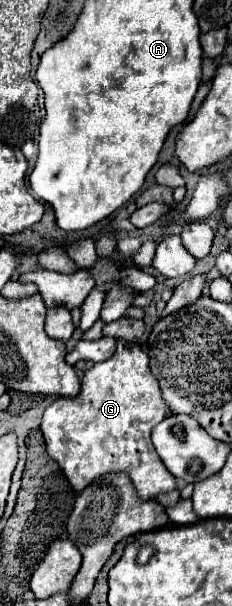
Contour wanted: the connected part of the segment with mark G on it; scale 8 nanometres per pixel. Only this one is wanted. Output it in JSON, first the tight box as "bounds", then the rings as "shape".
{"bounds":[41,340,175,500],"shape":[[[117,340],[115,354],[89,368],[81,378],[81,392],[75,398],[57,398],[47,410],[43,412],[41,420],[41,432],[47,444],[47,454],[61,466],[63,474],[67,476],[73,490],[79,494],[89,486],[91,482],[113,474],[113,472],[125,472],[133,488],[137,490],[137,496],[141,500],[157,500],[159,494],[173,492],[175,476],[163,466],[161,458],[157,456],[153,444],[151,444],[151,430],[167,416],[167,404],[161,396],[159,384],[151,374],[149,368],[149,356],[139,348],[139,344]]]}

